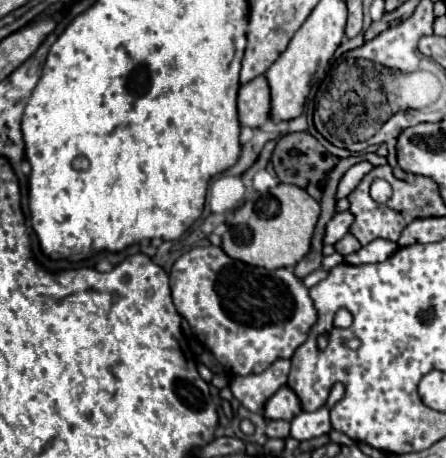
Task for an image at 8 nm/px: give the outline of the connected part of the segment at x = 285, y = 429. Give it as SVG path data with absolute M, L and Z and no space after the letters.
M269 420L267 436L269 438L289 438L289 422L287 420Z

